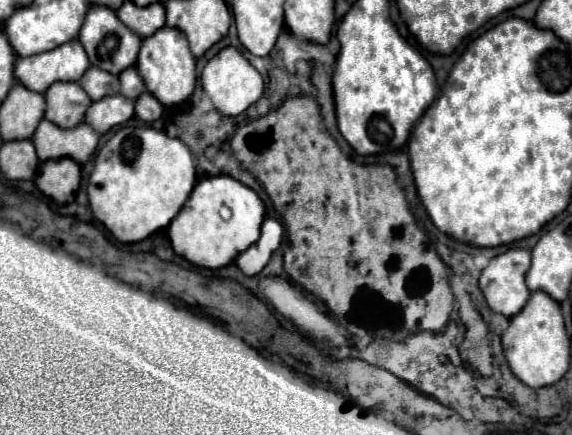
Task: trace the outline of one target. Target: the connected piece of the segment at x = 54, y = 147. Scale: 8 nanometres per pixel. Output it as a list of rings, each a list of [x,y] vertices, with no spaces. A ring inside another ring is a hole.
[[[43,119],[33,135],[33,145],[39,153],[39,161],[71,157],[77,163],[85,163],[99,143],[99,135],[87,123],[75,129],[59,129],[51,121]]]

